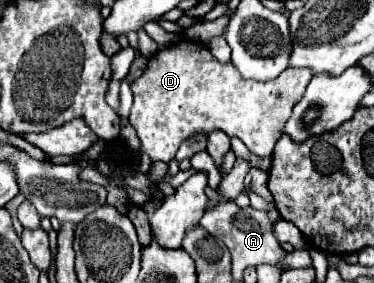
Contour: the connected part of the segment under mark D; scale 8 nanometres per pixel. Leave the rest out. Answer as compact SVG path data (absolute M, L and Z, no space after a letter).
M178 41L168 47L162 47L154 57L150 57L144 73L132 81L134 105L130 113L130 125L136 129L140 139L140 153L148 155L152 161L172 161L180 143L194 133L210 135L214 129L224 131L228 137L238 137L254 155L272 157L274 145L278 143L278 131L282 131L282 123L290 117L294 103L306 91L306 83L310 83L312 75L306 69L288 67L274 81L260 83L252 79L244 79L238 75L238 69L232 63L220 63L206 45L194 41Z

